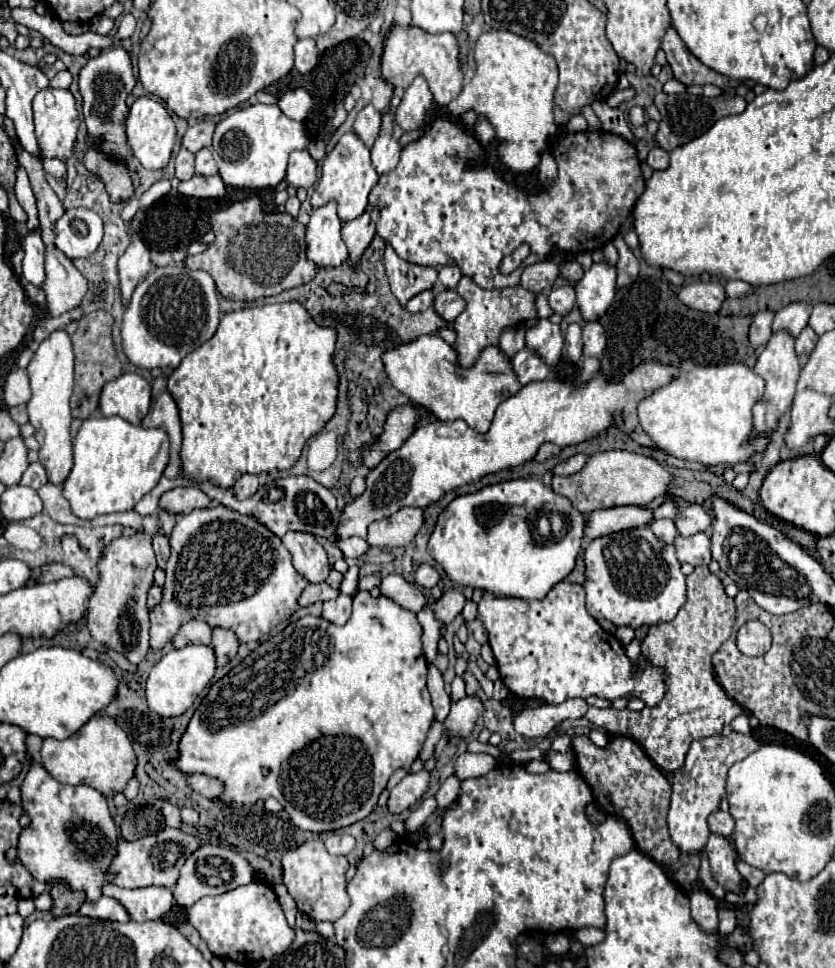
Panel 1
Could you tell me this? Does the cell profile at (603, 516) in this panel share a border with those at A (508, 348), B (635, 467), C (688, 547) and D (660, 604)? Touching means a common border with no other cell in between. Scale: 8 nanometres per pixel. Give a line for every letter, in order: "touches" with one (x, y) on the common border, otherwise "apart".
A: apart
B: touches (615, 506)
C: apart
D: touches (617, 531)

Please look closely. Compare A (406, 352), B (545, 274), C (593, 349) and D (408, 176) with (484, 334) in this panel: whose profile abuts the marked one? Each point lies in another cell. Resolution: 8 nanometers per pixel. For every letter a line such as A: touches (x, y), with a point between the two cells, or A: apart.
A: touches (475, 361)
B: touches (527, 289)
C: apart
D: touches (488, 288)

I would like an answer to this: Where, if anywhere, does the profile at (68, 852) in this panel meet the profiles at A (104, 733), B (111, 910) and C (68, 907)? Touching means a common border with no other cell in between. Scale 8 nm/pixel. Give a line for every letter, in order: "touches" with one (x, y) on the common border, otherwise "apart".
A: touches (71, 784)
B: touches (94, 900)
C: touches (71, 889)

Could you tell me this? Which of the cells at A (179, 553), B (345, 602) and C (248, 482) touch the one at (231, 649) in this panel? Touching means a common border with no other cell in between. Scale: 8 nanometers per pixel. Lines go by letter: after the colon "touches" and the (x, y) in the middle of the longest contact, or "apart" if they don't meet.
A: touches (231, 630)
B: apart
C: apart

